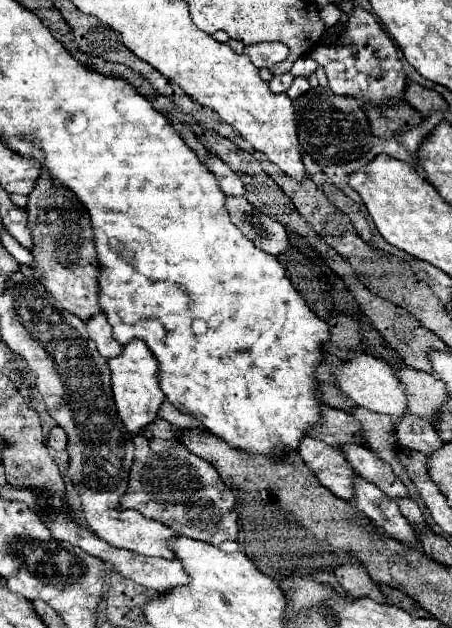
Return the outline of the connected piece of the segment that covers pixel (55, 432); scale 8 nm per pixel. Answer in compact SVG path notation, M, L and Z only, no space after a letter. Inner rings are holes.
M53 427L53 429L51 429L51 435L49 435L49 439L47 439L47 447L49 447L49 449L55 449L55 451L63 451L65 445L67 445L67 435L65 435L65 431L63 431L61 427Z

